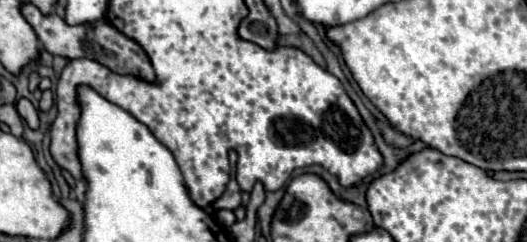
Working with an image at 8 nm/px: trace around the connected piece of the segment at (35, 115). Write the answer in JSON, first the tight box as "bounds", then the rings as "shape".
{"bounds":[17,99,39,129],"shape":[[[21,99],[17,103],[17,113],[27,121],[27,125],[31,129],[39,129],[39,109],[33,107],[33,103],[29,99]]]}

